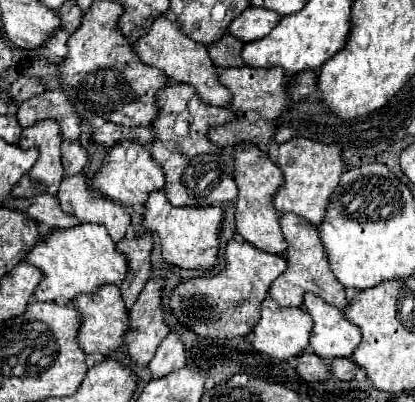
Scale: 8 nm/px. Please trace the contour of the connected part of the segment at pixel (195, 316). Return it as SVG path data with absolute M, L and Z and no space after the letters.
M231 239L225 245L225 259L227 265L217 275L191 279L189 297L181 295L177 303L171 301L171 295L169 307L163 307L169 331L179 335L181 341L203 341L203 337L213 337L213 341L217 341L247 335L259 319L259 303L267 297L271 281L275 281L275 277L279 277L287 267L281 255L261 251L237 239Z

